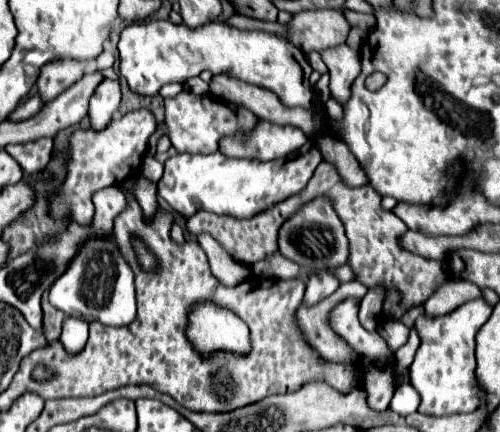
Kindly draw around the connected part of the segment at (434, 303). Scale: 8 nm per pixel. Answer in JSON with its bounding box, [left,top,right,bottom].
[424,280,482,316]

